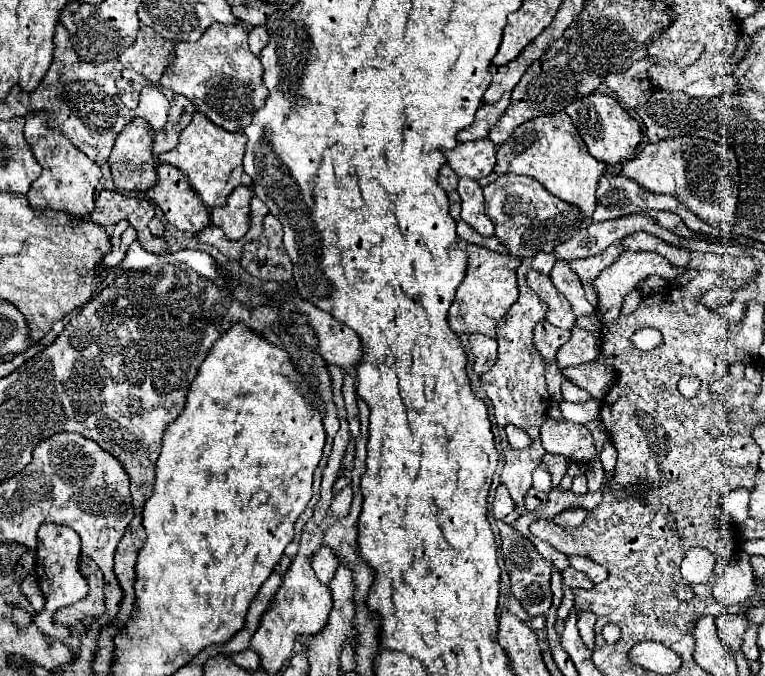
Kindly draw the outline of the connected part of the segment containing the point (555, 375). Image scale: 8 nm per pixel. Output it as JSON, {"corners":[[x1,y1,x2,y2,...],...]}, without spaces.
{"corners":[[552,363,550,367,546,367,544,377,546,377,546,385,548,385,548,393,550,393,550,397,552,397,554,401,560,401,560,399,562,399,562,395,560,395,562,373,560,373,560,369,556,367,556,363]]}

